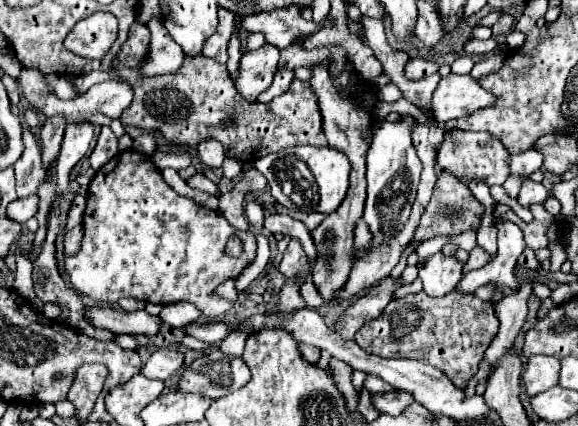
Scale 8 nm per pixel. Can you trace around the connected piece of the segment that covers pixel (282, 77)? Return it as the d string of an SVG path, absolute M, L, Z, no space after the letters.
M279 69L279 71L275 73L273 87L269 87L265 95L259 95L257 101L259 101L259 103L269 103L271 97L277 97L277 95L285 93L285 91L289 89L289 85L291 85L293 79L295 79L295 71L293 71L293 69Z

